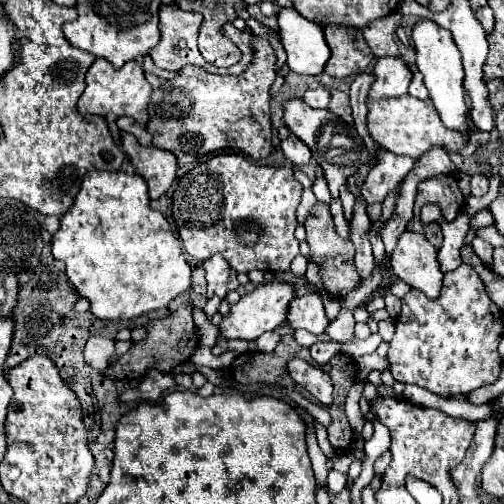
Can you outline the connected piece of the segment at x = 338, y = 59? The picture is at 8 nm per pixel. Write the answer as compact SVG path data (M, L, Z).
M327 26L325 40L331 48L331 58L325 64L325 72L333 78L347 78L351 74L369 72L371 60L375 58L361 30L347 26Z

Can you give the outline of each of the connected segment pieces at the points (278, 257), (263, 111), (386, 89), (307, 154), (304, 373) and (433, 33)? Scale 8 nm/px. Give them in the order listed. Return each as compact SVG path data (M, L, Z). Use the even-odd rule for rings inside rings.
M219 154L179 178L171 212L189 256L207 260L219 252L237 272L279 272L299 254L293 232L301 192L291 168L259 166L243 154Z
M253 36L253 62L247 66L247 70L239 76L217 76L217 74L209 74L205 68L201 66L183 66L181 70L177 70L177 76L167 80L163 86L155 88L153 94L151 94L151 100L149 100L149 106L147 106L147 112L149 112L149 122L147 122L147 132L153 136L153 146L155 148L161 148L161 150L169 150L177 156L177 164L179 166L185 166L185 164L197 164L203 156L207 154L213 154L213 152L219 152L219 150L235 150L235 152L243 152L247 156L251 156L253 160L263 160L271 154L271 112L269 112L269 88L271 84L275 82L275 52L273 48L269 46L269 40L267 38L261 38L261 36ZM225 138L231 138L233 144L225 144Z
M401 56L379 58L373 68L373 74L375 74L375 82L369 90L369 98L377 98L377 100L403 96L413 78L407 62Z
M289 134L285 140L281 140L281 148L293 164L307 164L311 160L311 150L295 134Z
M295 358L289 362L289 374L297 384L309 390L317 398L319 404L329 406L329 402L333 402L333 384L329 374L325 374L323 370L311 366L305 360Z
M421 20L413 30L413 42L417 48L417 68L423 74L425 86L429 90L429 98L435 104L435 108L441 116L441 122L449 130L457 130L459 134L465 134L467 140L471 140L471 130L475 128L475 122L469 118L469 108L465 104L461 54L455 46L451 34L443 28L439 28L431 20Z

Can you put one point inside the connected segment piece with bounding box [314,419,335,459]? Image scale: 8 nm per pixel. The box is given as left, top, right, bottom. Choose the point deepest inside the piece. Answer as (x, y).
(322, 438)

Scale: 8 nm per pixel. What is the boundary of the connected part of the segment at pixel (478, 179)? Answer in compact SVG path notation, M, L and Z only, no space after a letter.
M475 174L471 178L471 196L483 196L487 194L489 188L489 178L485 174Z

